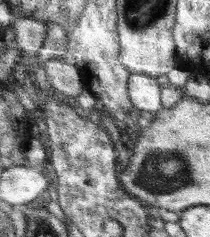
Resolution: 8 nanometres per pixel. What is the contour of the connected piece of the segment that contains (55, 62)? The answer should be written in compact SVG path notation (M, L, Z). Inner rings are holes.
M52 59L44 64L48 81L53 84L57 93L61 93L70 100L75 100L84 89L82 79L75 65L65 63L63 59Z

